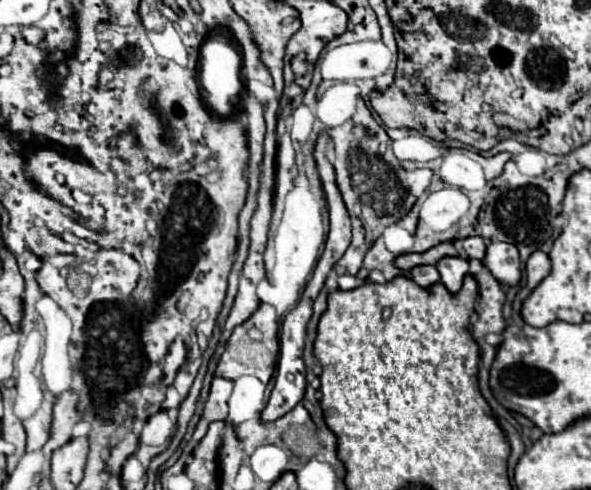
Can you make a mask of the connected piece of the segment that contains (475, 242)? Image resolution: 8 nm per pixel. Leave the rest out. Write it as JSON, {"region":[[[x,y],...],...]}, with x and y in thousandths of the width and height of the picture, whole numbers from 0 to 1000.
{"region":[[[792,482],[792,486],[782,490],[782,502],[785,502],[792,527],[819,531],[819,518],[822,518],[822,494],[819,494],[819,486],[812,486],[812,482]]]}

